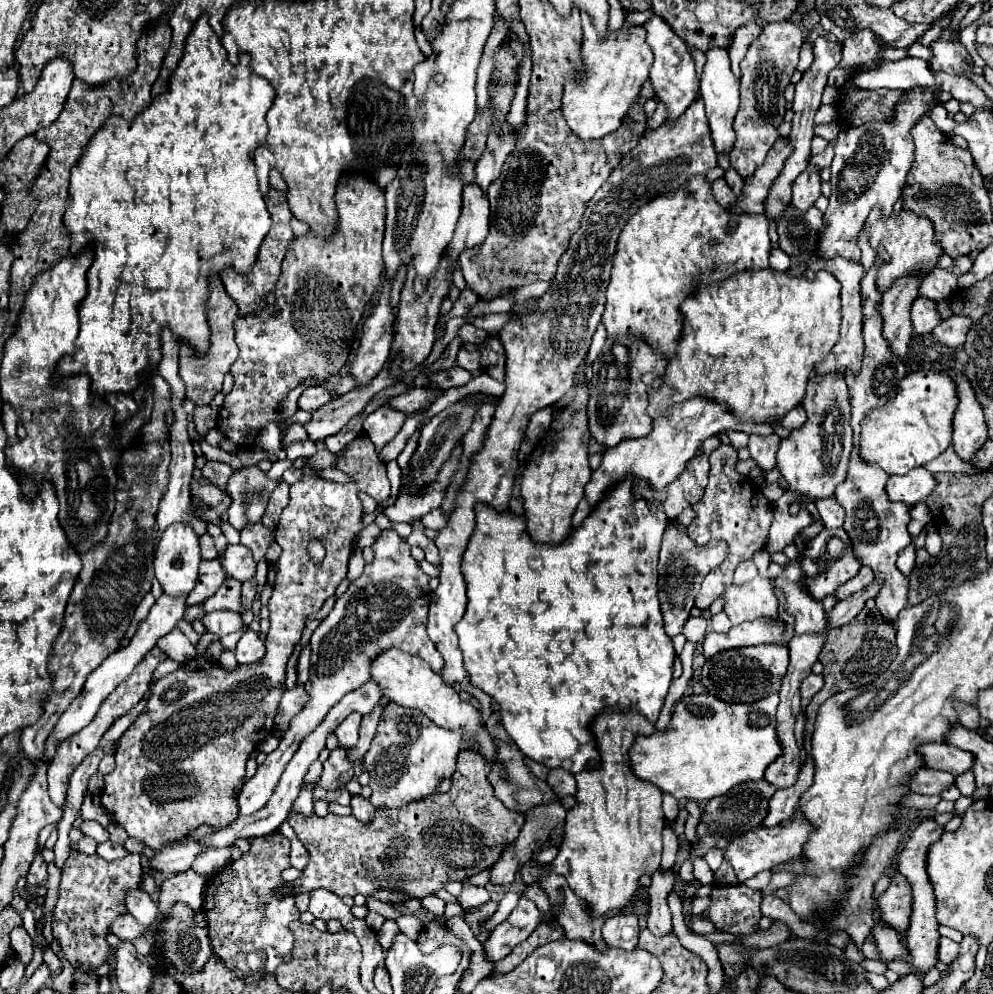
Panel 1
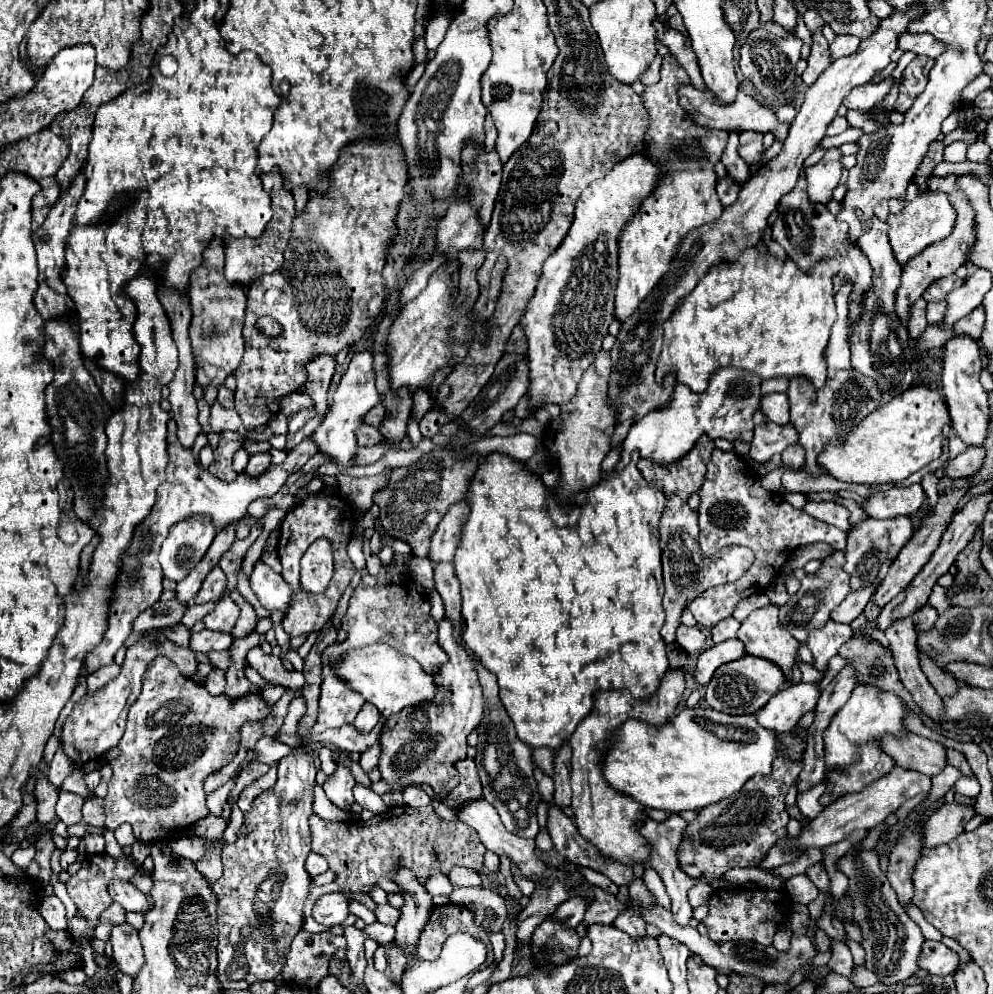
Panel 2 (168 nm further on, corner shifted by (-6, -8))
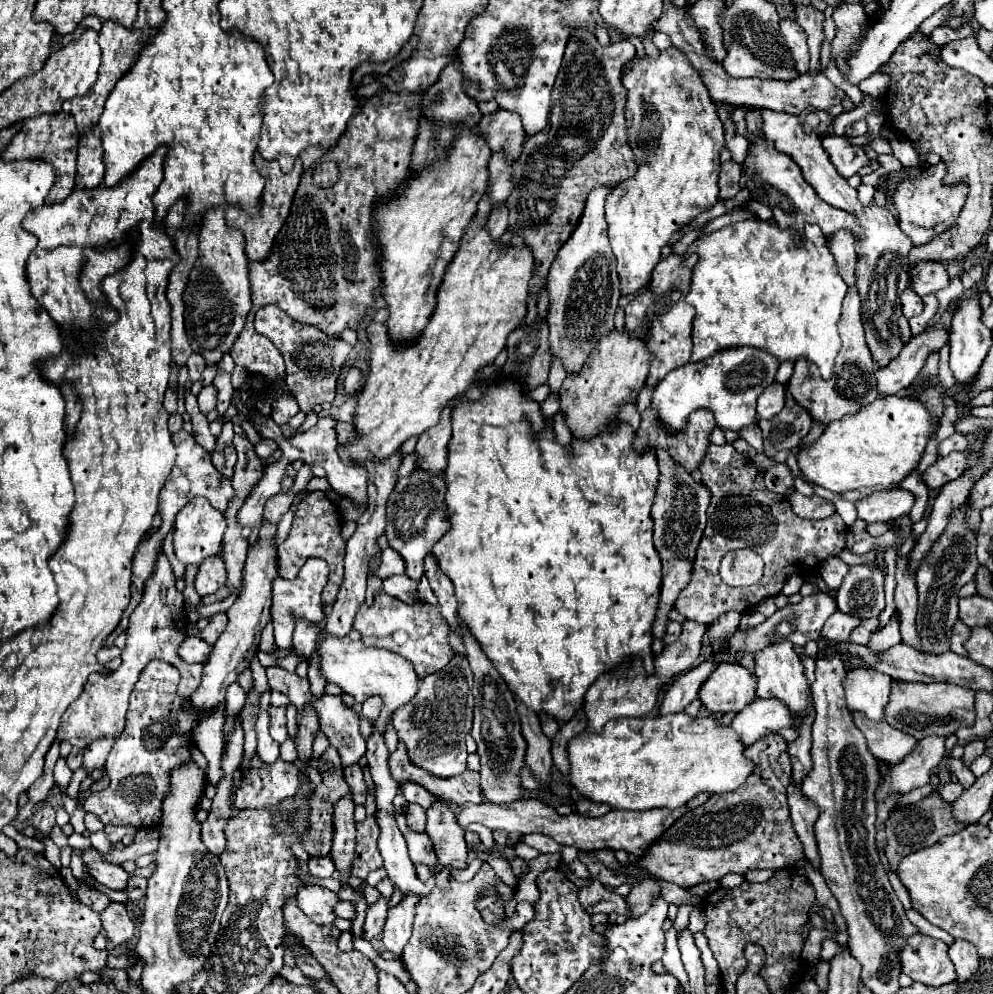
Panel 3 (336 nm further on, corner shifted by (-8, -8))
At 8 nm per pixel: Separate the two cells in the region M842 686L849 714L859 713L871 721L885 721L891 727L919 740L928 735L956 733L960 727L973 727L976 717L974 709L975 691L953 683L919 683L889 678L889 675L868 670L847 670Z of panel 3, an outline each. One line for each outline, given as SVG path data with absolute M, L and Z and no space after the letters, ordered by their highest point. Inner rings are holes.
M847 670L842 686L849 714L859 713L871 721L883 721L884 708L888 705L891 692L889 675L868 670Z
M893 679L883 720L916 740L935 734L947 736L956 733L960 727L973 727L976 717L974 703L975 691L967 687L959 687L953 683L926 684Z

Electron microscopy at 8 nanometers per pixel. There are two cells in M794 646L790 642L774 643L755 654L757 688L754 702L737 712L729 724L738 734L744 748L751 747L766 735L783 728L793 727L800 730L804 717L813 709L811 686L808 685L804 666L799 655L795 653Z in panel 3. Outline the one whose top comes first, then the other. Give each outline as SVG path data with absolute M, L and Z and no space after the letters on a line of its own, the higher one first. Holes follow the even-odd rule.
M790 642L774 643L755 654L755 676L757 678L755 698L773 698L781 701L792 715L793 728L800 730L804 717L813 707L811 686L808 685L808 679L804 675L804 666L802 666L799 655L795 653L794 646Z
M754 698L754 702L737 712L733 719L729 726L738 734L738 739L740 739L744 748L751 747L754 743L759 742L760 739L764 739L766 735L776 733L780 729L793 727L792 715L789 714L781 701L773 698Z

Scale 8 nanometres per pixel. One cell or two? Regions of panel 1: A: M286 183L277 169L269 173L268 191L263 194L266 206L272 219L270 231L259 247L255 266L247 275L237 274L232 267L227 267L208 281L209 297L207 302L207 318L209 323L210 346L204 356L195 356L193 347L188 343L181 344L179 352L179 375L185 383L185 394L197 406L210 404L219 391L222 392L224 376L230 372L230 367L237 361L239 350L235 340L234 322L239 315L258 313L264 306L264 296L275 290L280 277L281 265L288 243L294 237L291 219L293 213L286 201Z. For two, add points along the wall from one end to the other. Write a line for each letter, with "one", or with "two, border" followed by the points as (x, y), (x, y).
A: two, border (219, 274), (224, 289), (237, 306), (239, 314)

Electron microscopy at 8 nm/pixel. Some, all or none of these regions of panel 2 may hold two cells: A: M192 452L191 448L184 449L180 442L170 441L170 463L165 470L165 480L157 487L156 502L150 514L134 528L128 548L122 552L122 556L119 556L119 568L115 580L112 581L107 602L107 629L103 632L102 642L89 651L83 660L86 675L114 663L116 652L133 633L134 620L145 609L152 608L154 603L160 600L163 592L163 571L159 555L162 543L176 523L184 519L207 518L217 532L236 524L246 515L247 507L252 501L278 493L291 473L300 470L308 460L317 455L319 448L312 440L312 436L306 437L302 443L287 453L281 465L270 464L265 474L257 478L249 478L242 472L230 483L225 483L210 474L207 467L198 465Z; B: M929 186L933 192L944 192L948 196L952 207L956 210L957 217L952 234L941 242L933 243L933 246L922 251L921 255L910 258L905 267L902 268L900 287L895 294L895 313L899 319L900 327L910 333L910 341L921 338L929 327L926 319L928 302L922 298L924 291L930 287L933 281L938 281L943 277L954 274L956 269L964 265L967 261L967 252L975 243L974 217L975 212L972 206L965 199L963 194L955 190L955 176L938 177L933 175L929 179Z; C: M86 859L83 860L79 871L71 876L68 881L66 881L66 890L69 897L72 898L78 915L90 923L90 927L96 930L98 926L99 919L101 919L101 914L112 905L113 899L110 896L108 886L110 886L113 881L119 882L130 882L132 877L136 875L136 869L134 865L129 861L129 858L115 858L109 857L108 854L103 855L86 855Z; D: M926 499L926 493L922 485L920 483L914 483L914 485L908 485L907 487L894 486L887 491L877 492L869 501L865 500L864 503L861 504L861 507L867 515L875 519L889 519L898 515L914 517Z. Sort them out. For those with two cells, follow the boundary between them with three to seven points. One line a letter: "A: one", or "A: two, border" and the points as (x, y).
A: one
B: two, border (921, 298), (909, 308), (909, 319), (905, 328)
C: one
D: one

